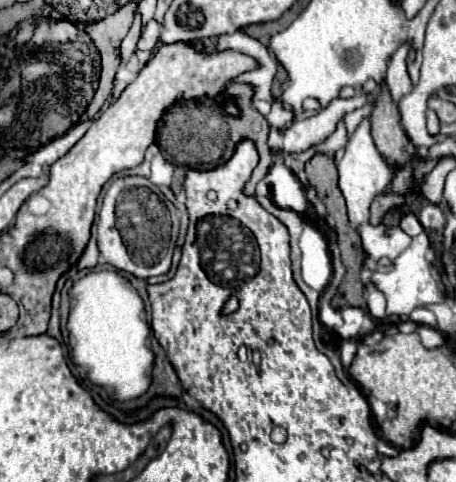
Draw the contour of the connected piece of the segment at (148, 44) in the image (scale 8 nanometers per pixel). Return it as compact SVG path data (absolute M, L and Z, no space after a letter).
M150 20L144 26L144 32L138 40L138 50L154 50L158 44L158 38L160 38L160 30L162 30L162 26L156 20Z

